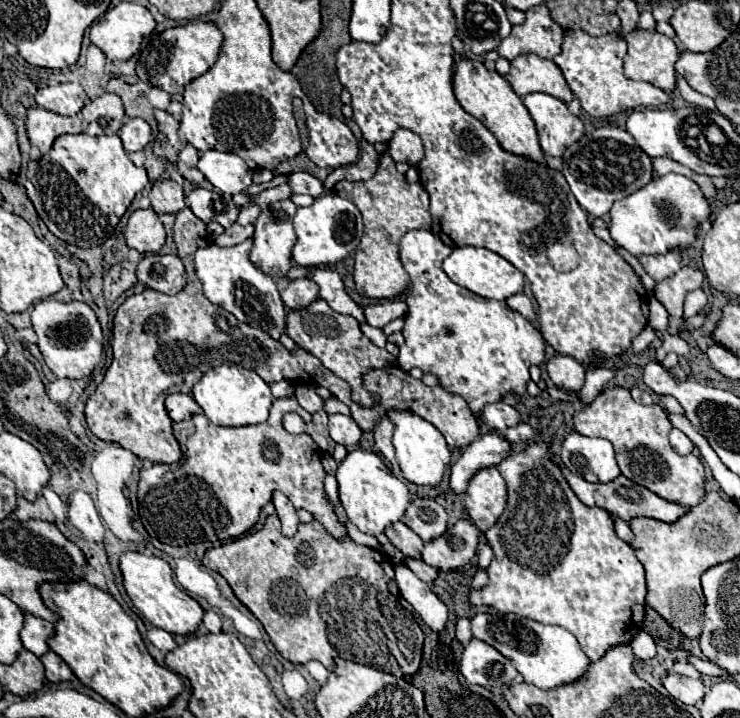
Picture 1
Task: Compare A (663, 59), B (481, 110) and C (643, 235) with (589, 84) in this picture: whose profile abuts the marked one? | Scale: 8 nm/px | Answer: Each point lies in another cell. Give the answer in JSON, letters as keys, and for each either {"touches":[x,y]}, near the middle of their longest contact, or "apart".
{"A":{"touches":[639,79]},"B":"apart","C":"apart"}

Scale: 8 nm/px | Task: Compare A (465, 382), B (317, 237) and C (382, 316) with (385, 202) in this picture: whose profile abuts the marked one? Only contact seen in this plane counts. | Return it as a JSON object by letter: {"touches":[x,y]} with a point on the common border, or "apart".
{"A":{"touches":[399,256]},"B":{"touches":[359,211]},"C":{"touches":[383,300]}}

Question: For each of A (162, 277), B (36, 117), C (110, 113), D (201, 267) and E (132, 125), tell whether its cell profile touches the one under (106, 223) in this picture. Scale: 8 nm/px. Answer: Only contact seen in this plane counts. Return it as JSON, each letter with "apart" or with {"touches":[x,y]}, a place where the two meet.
{"A":"apart","B":{"touches":[59,136]},"C":{"touches":[101,134]},"D":"apart","E":{"touches":[122,145]}}

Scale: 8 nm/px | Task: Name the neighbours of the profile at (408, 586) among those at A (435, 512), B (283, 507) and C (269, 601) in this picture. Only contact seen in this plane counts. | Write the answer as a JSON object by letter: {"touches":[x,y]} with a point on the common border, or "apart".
{"A":"apart","B":"apart","C":{"touches":[394,572]}}

